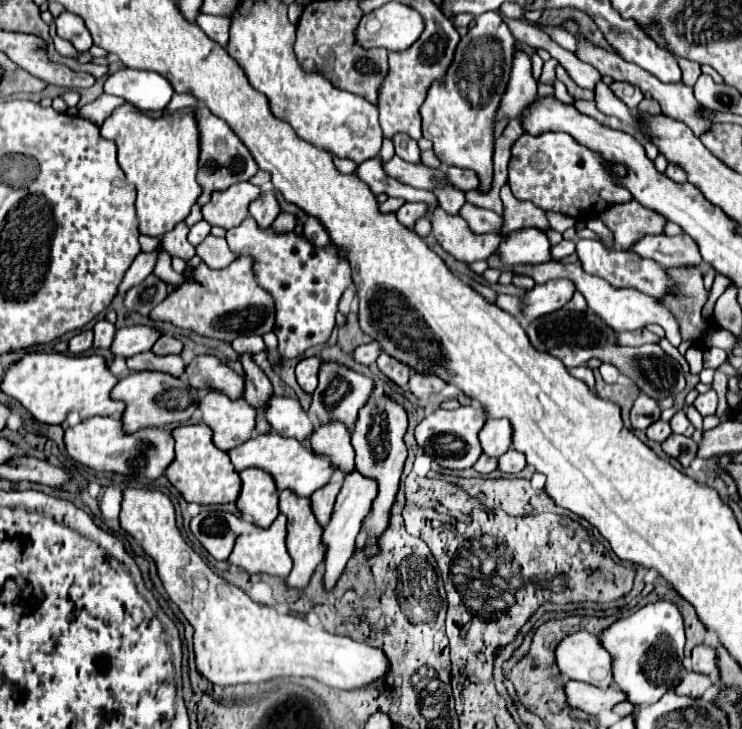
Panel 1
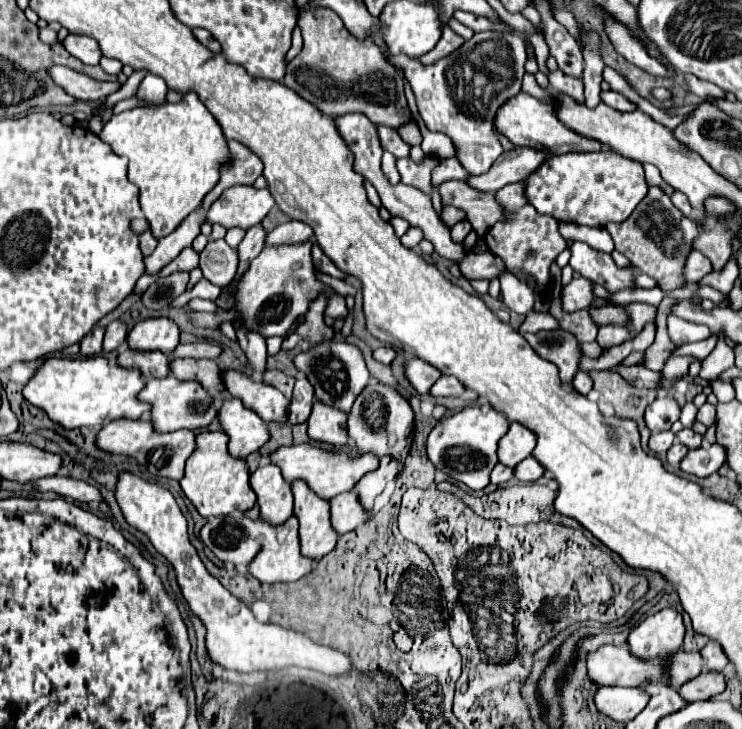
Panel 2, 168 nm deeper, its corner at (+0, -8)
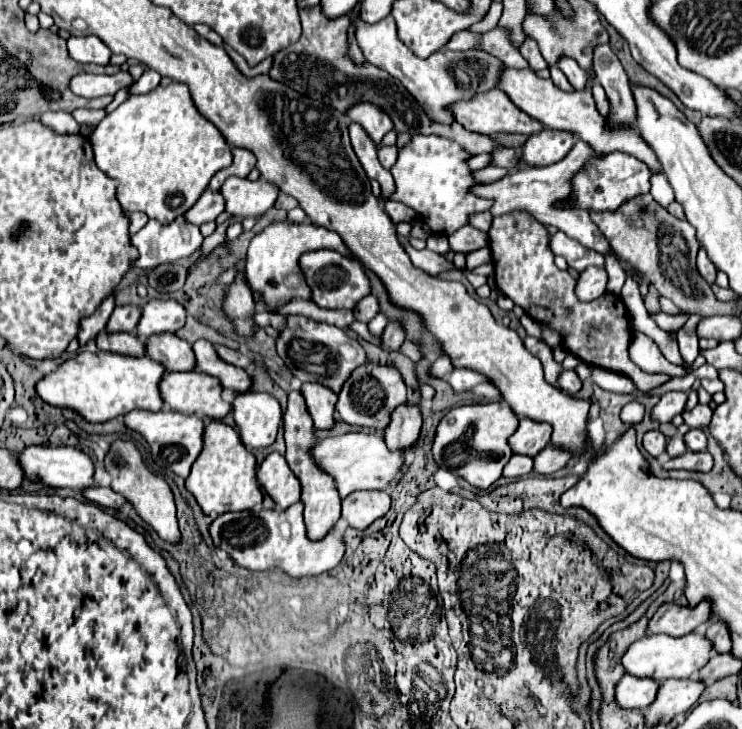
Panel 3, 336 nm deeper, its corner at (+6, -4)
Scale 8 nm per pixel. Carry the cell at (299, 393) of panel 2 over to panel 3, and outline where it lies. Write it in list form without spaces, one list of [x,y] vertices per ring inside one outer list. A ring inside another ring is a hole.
[[[299,390],[289,394],[287,400],[287,410],[283,414],[283,428],[285,428],[285,442],[287,442],[287,464],[293,470],[293,474],[297,476],[297,480],[301,482],[301,502],[305,506],[305,526],[307,526],[307,534],[313,540],[321,540],[325,538],[325,534],[335,526],[335,522],[339,520],[339,512],[341,512],[341,498],[333,486],[333,480],[317,468],[317,464],[313,462],[313,458],[309,456],[309,448],[313,446],[315,438],[313,438],[313,422],[311,416],[307,412],[305,406],[305,398]]]

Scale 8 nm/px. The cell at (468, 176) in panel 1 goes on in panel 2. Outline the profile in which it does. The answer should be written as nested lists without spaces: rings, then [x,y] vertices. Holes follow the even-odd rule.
[[[517,146],[509,152],[503,152],[491,166],[489,172],[481,176],[471,176],[467,184],[475,186],[477,190],[483,192],[497,192],[507,184],[521,182],[529,174],[533,174],[545,160],[547,160],[545,150],[531,150],[527,146]]]

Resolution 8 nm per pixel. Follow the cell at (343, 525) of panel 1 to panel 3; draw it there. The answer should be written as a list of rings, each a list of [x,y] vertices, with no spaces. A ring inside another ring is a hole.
[[[399,406],[391,414],[391,424],[385,430],[389,450],[407,450],[415,444],[421,432],[421,414],[417,406]]]

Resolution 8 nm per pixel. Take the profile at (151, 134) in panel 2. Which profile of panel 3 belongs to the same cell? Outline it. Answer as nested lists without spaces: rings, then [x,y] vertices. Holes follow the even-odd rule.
[[[177,82],[157,86],[151,94],[131,94],[119,108],[99,122],[89,140],[97,166],[111,178],[119,180],[117,198],[121,206],[125,206],[127,212],[145,212],[149,218],[159,220],[161,224],[169,224],[177,216],[185,214],[199,200],[215,172],[231,164],[231,146],[225,142],[221,132],[197,112],[189,88]]]

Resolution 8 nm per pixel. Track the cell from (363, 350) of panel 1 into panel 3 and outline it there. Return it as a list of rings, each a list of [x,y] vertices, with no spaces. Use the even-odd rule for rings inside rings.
[[[387,324],[387,328],[383,330],[383,334],[381,334],[381,338],[379,338],[379,346],[381,346],[381,350],[385,350],[385,352],[395,352],[395,350],[401,348],[403,340],[405,340],[403,330],[401,330],[397,324]]]

